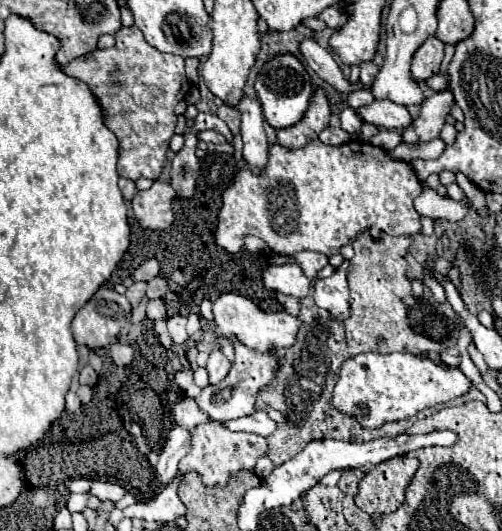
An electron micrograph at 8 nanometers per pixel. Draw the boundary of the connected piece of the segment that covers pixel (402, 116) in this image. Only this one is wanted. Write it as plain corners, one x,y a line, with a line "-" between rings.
375,101
369,107
359,109
359,113
363,121
373,123
377,127
385,127
385,129
405,129
413,121
407,107
389,103
389,101

